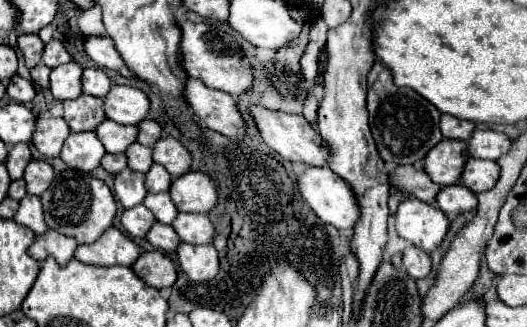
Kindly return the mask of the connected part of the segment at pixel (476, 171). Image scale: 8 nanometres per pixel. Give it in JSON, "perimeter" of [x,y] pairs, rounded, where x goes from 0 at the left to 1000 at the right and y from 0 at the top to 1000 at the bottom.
{"perimeter":[[[890,483],[882,495],[875,557],[901,593],[920,587],[939,569],[939,550],[947,544],[947,508],[935,489],[905,489]]]}

